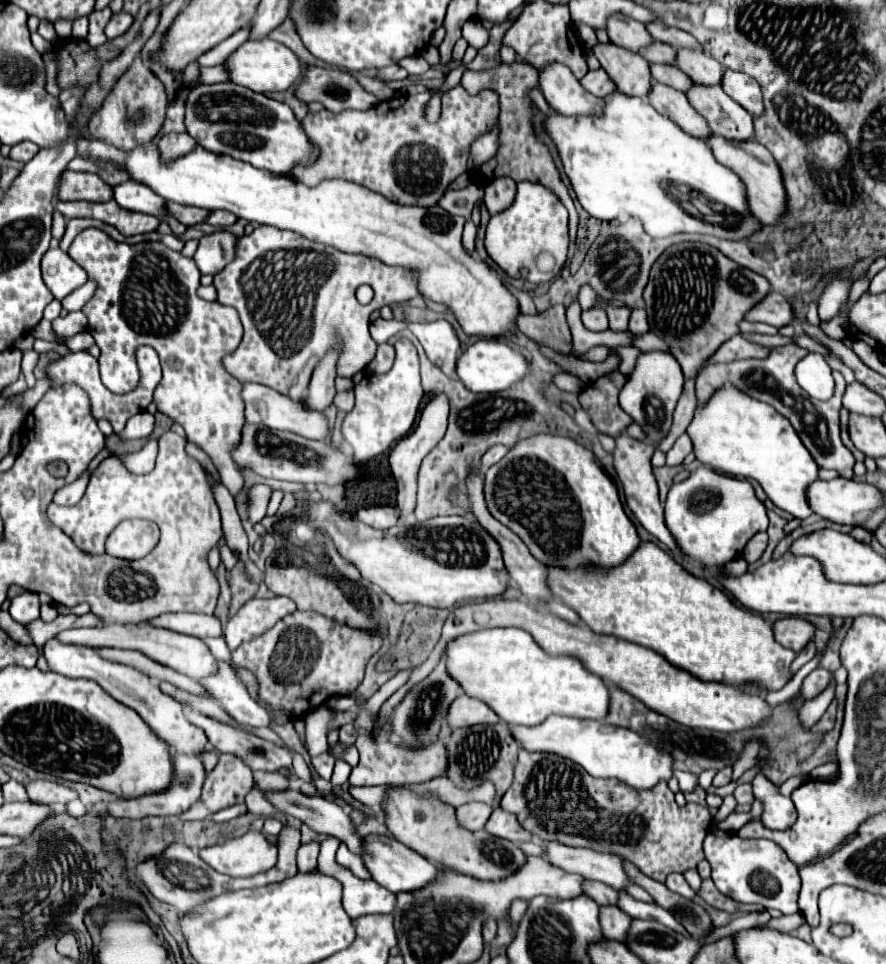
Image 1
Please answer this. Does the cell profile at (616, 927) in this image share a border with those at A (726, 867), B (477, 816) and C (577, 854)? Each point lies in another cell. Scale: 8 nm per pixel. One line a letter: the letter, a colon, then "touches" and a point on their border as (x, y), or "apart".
A: apart
B: apart
C: apart

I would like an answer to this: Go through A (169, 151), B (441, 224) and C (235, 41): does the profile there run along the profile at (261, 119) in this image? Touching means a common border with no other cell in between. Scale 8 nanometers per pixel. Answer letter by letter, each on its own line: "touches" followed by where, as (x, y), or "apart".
A: touches (192, 137)
B: touches (243, 161)
C: apart

